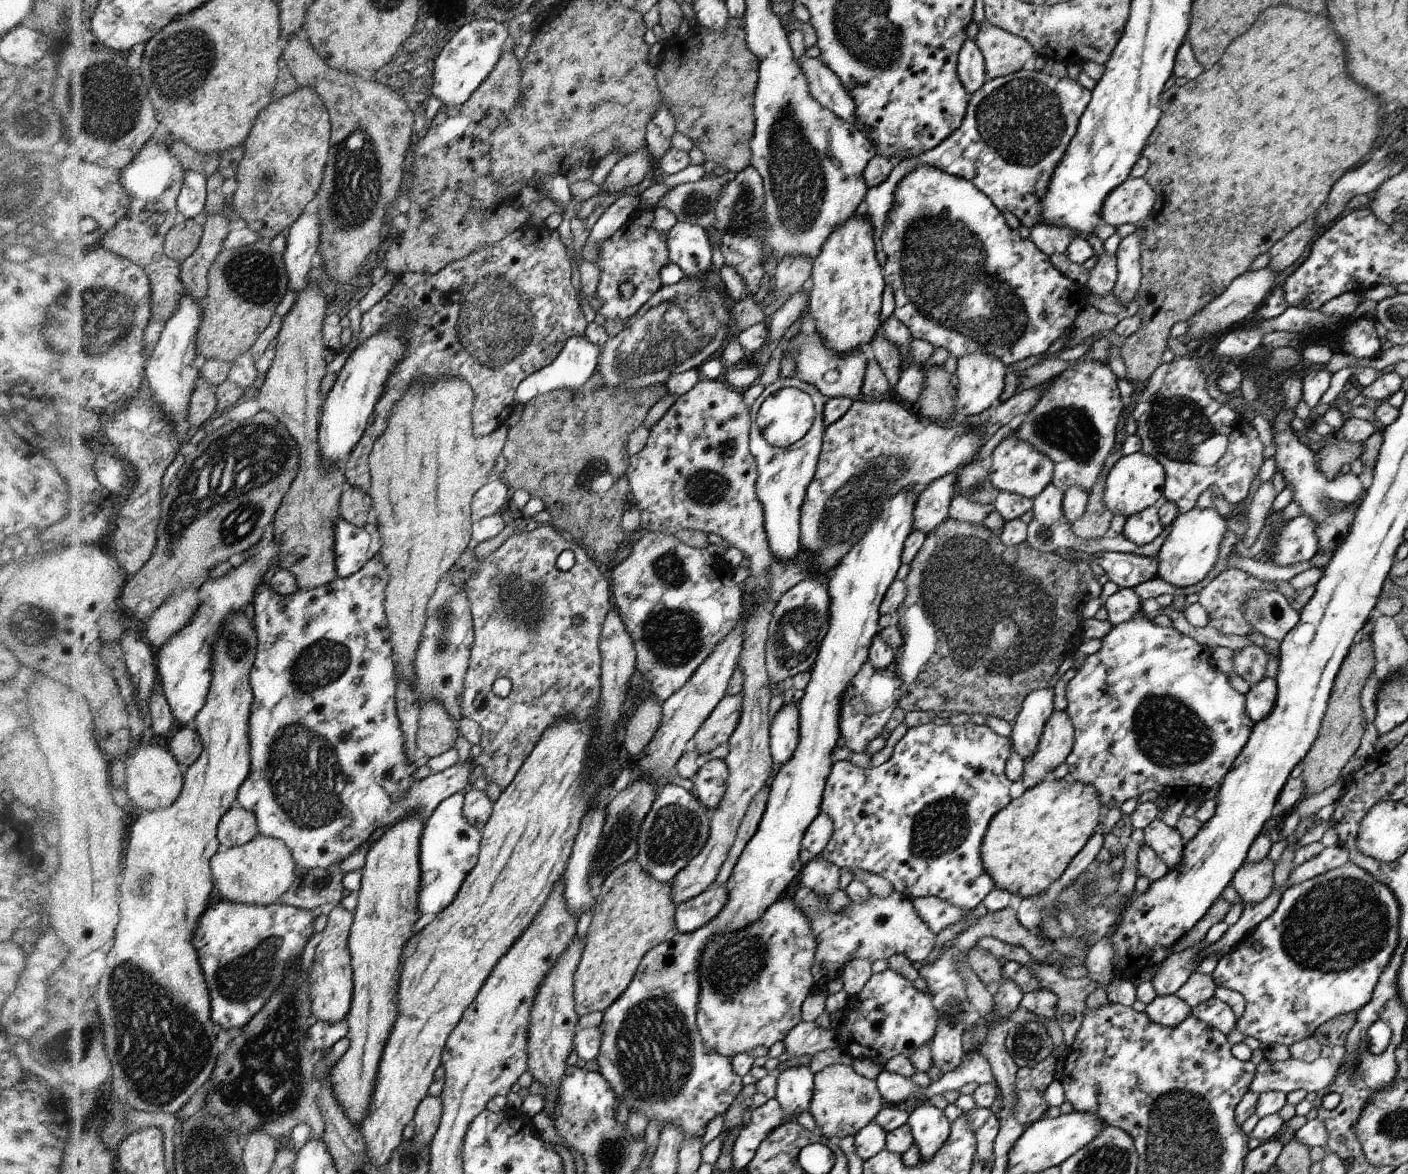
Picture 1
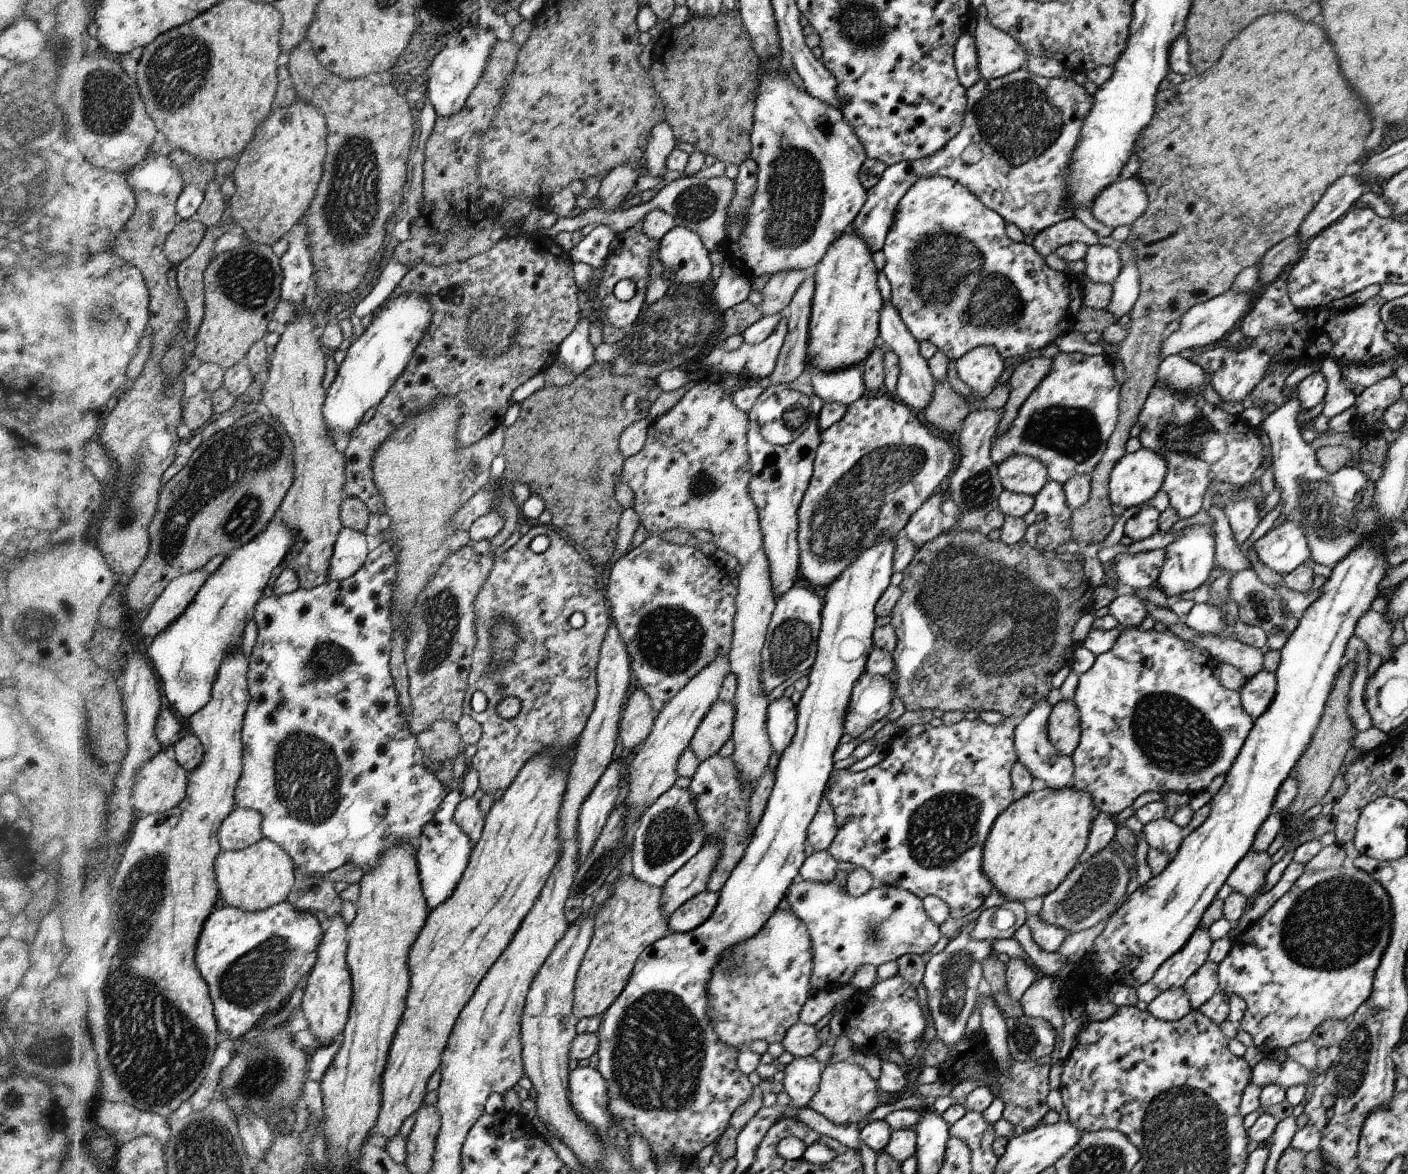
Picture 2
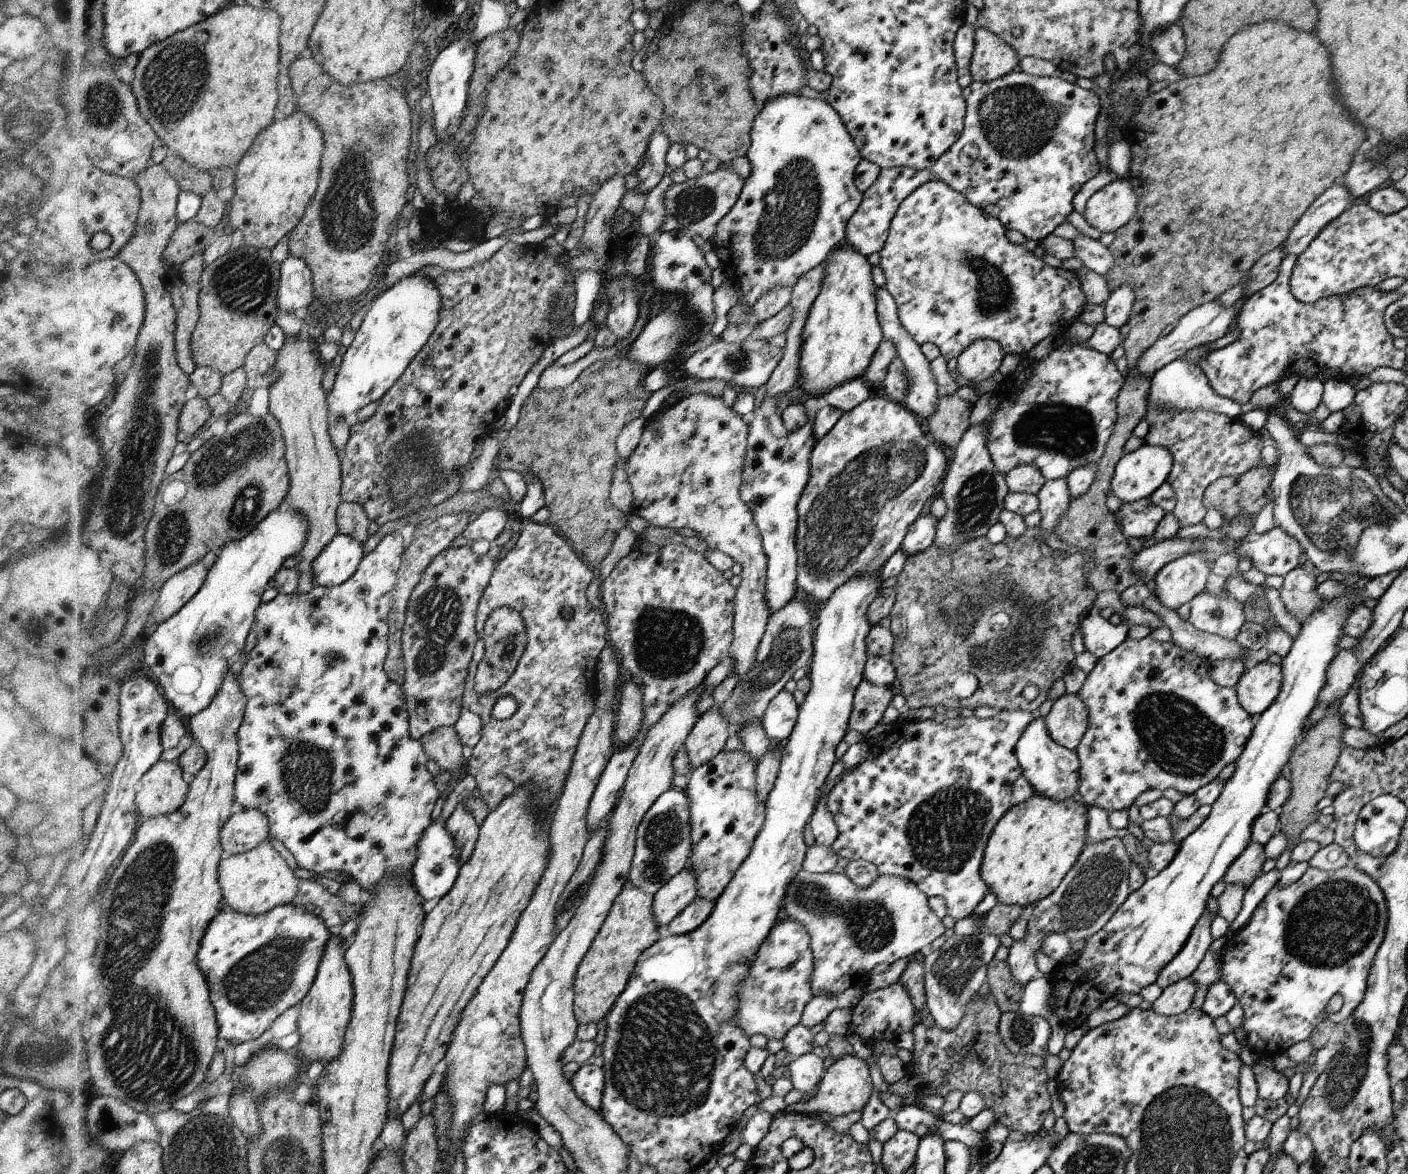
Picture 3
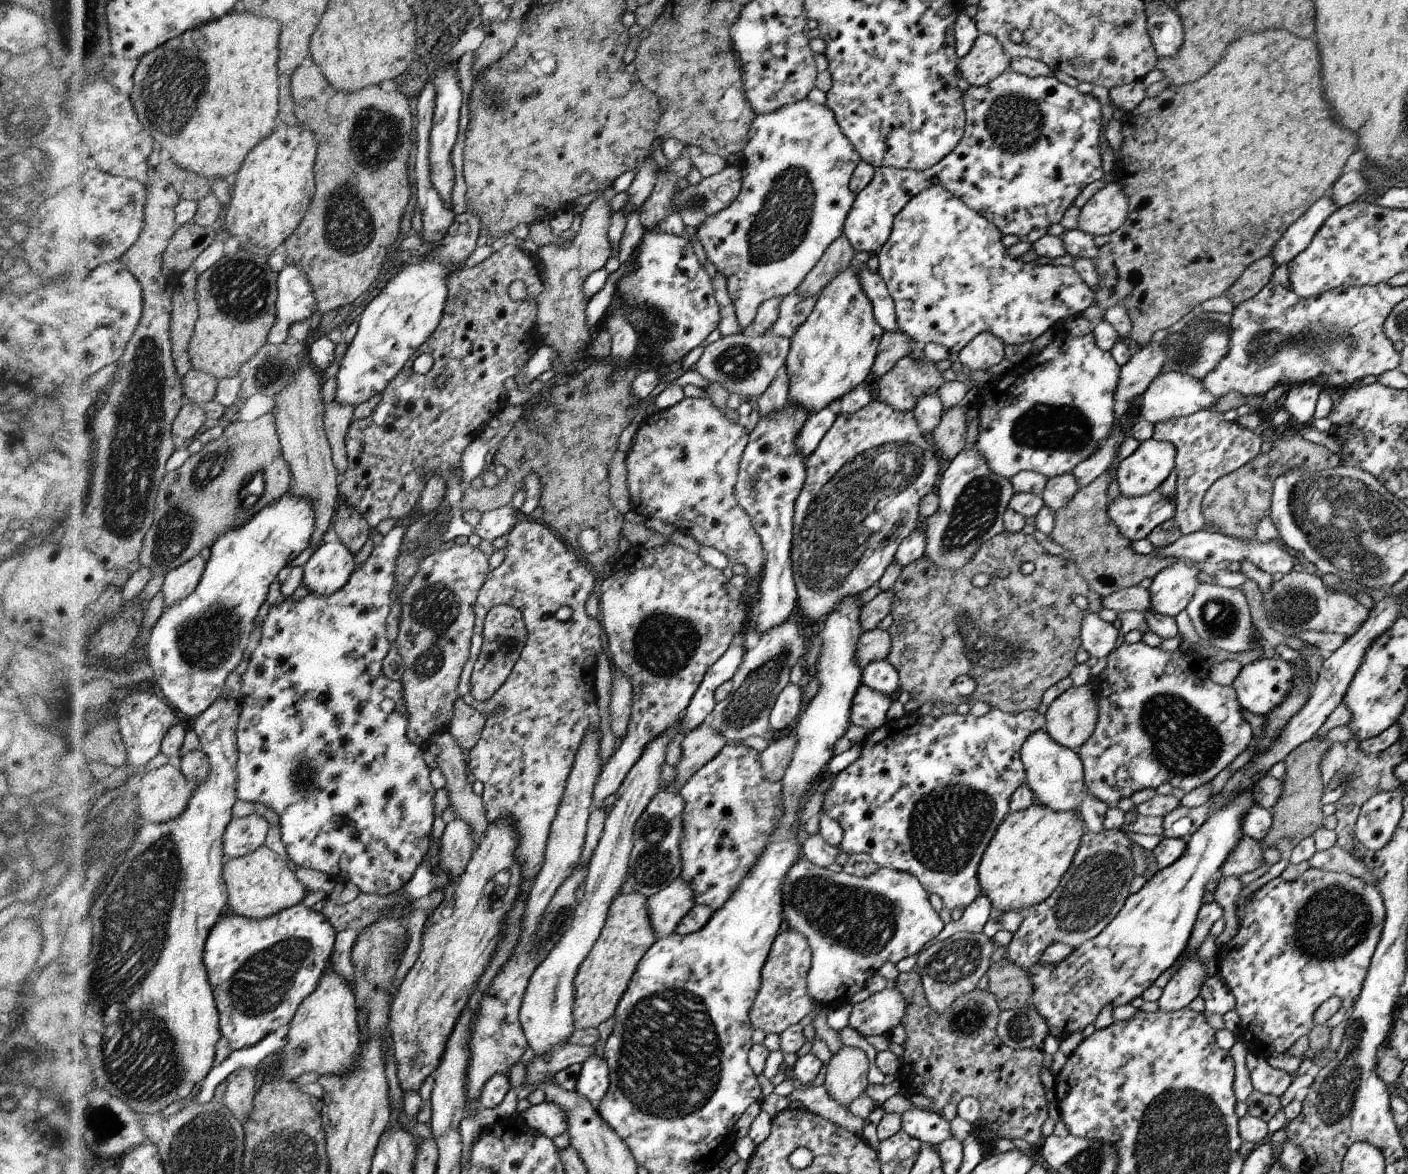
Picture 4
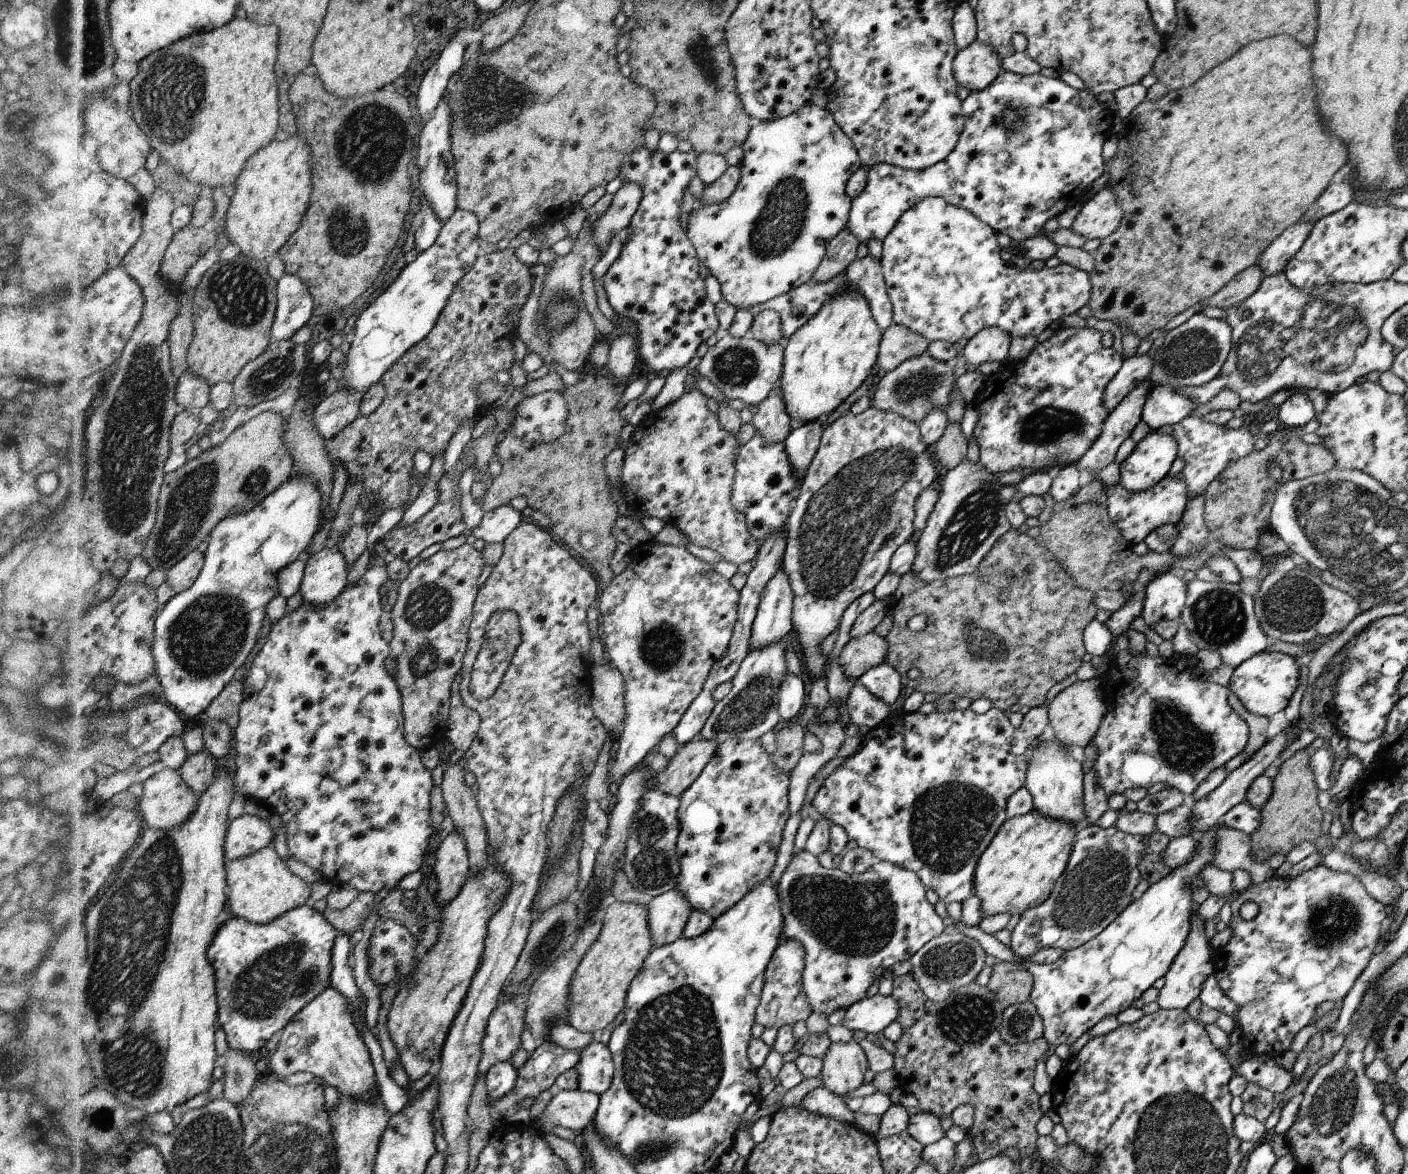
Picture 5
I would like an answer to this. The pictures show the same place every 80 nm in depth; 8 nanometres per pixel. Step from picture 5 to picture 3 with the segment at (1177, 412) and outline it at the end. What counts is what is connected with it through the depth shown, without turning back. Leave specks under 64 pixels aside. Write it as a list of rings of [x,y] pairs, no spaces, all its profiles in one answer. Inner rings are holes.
[[[1178,358],[1170,364],[1158,369],[1151,378],[1151,388],[1147,396],[1148,409],[1162,411],[1198,411],[1212,410],[1232,418],[1242,414],[1240,405],[1226,397],[1221,397],[1210,385],[1204,371],[1198,366],[1189,365],[1184,359]]]

